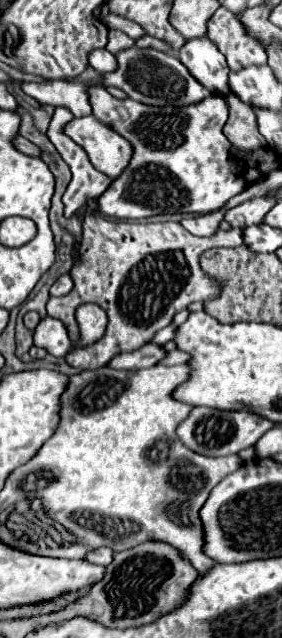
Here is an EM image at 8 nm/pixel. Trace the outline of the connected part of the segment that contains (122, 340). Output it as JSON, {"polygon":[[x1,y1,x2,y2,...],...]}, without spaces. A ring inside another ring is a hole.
{"polygon":[[90,200,88,206,90,206,90,212,86,214,84,226,82,226,84,230,82,230,82,242,80,242,80,260,70,270,70,278,74,282,74,288,70,290,70,294,60,296,60,298,50,298,48,304,46,304,48,316,62,320,74,342,80,338,78,322,76,322,76,316,74,316,74,312,80,304,94,302,100,308,104,308,106,314,108,314,108,326,106,326,104,338,100,338,92,346,76,346,74,350,68,352,66,362,70,366,78,368,78,370,102,368,114,356,142,348,142,344,148,344,158,330,170,326,174,314,184,310,188,304,218,298,222,284,212,280,208,274,204,274,204,270,200,266,200,256,202,256,204,250,210,250,210,248,242,246,244,244,244,238,242,238,244,232,242,230,230,230,230,232,220,230,214,236,198,238,198,236,190,234,186,228,182,228,182,224,178,224,178,222,146,222,146,224,142,224,142,222,108,220,108,218,102,218,102,216,96,216,98,214,98,208,96,208,98,200],[142,261,144,261,144,282,134,270]]}

